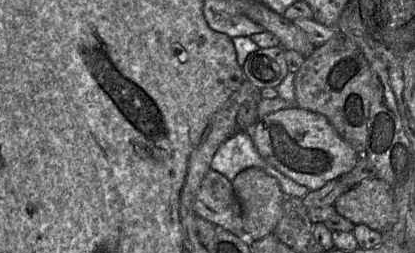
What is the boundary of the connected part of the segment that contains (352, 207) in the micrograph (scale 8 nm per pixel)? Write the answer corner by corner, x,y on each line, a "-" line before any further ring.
368,178
352,186
333,206
354,225
364,224
380,233
390,231
397,220
393,192
378,178

